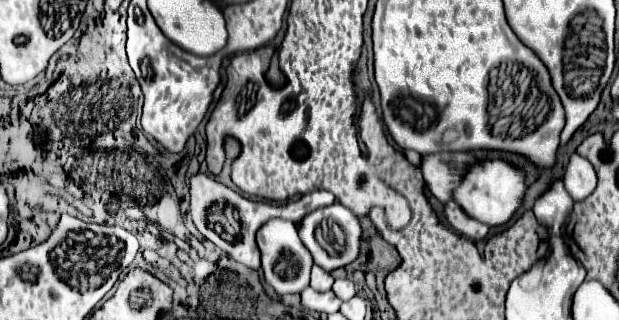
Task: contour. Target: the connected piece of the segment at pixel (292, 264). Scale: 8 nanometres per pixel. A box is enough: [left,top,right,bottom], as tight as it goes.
[256,219,312,295]

